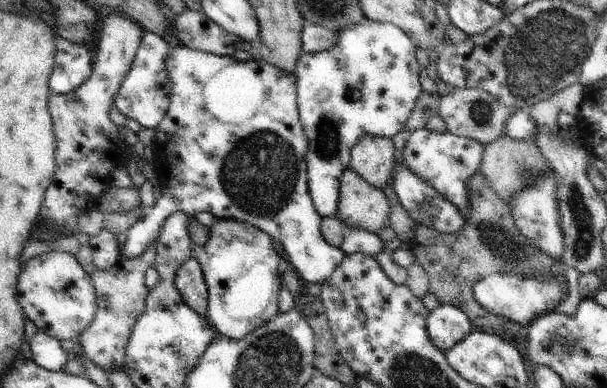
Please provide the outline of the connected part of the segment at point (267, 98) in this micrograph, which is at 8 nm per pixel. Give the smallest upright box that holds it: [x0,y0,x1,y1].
[120,45,347,284]

